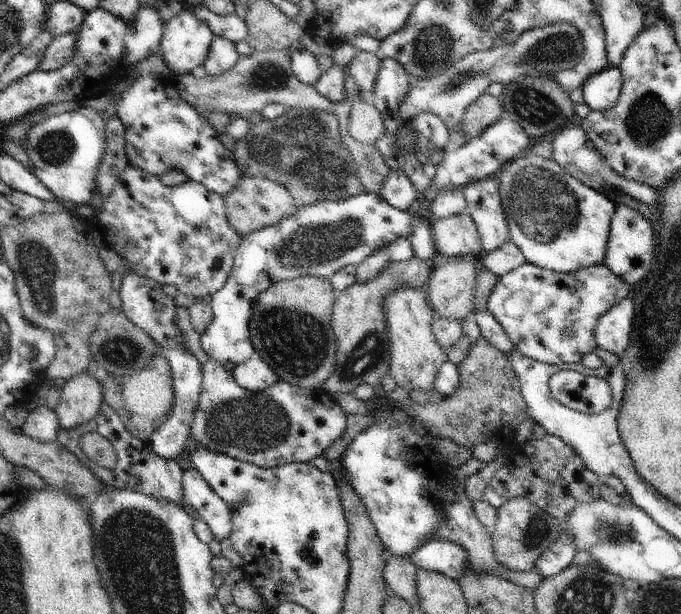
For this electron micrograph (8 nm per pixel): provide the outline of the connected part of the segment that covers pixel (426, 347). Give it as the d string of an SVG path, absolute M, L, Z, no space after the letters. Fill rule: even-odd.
M408 286L404 290L390 292L382 302L388 330L390 330L391 366L389 373L395 384L410 393L414 390L435 391L434 382L444 362L448 362L447 352L438 344L432 334L432 323L436 313L429 304L425 288Z

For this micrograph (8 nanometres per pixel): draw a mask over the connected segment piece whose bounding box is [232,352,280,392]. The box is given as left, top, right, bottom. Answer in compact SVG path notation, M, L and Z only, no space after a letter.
M255 352L246 362L236 365L232 371L234 380L242 387L254 392L262 392L280 382L278 374L260 360L260 355Z

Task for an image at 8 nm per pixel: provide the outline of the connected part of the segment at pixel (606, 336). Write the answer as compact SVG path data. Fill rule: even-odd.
M626 297L614 304L598 319L594 332L597 346L621 357L630 344L635 312L632 298Z

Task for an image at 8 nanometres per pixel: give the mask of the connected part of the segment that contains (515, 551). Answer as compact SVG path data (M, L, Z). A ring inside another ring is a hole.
M522 497L512 498L498 510L498 522L491 530L493 550L502 566L512 572L530 572L540 556L558 540L560 519Z

